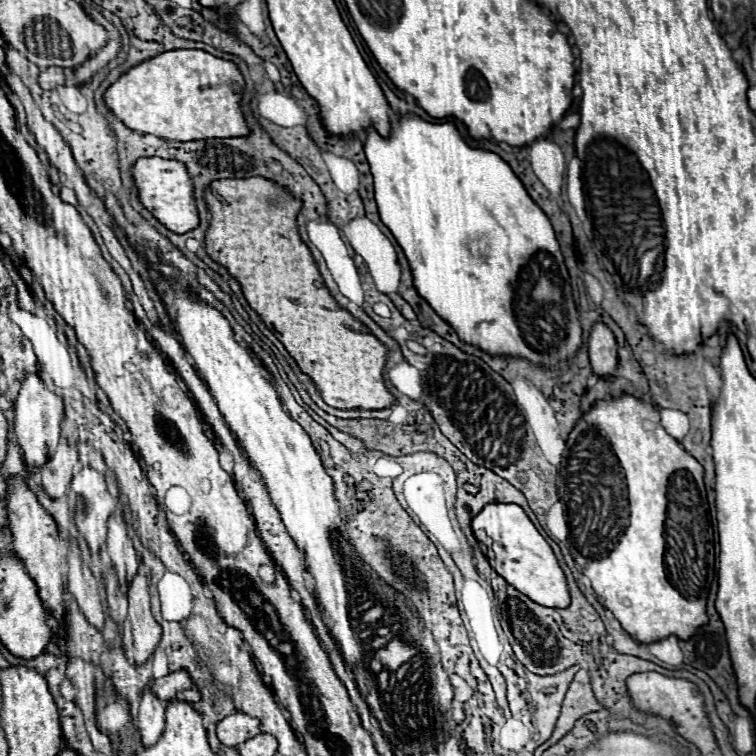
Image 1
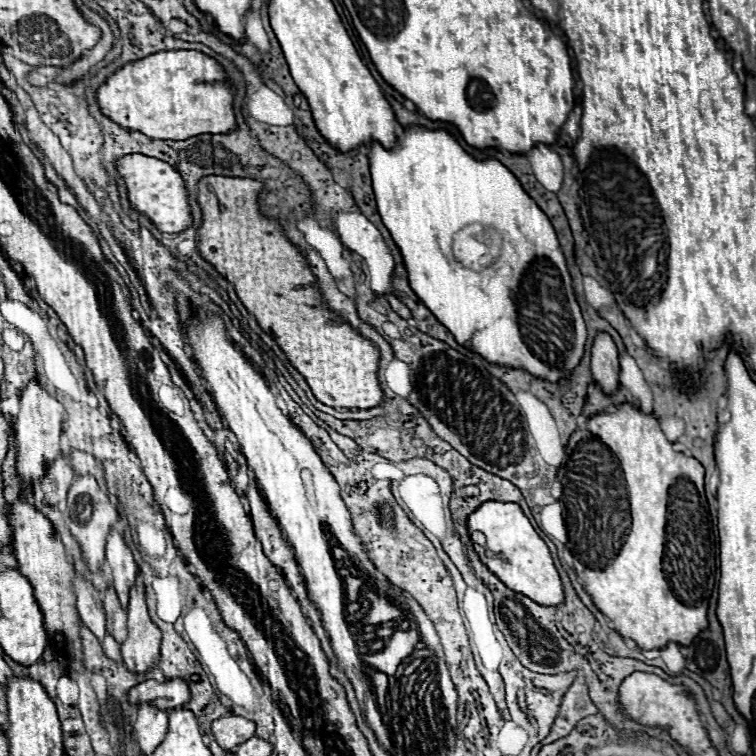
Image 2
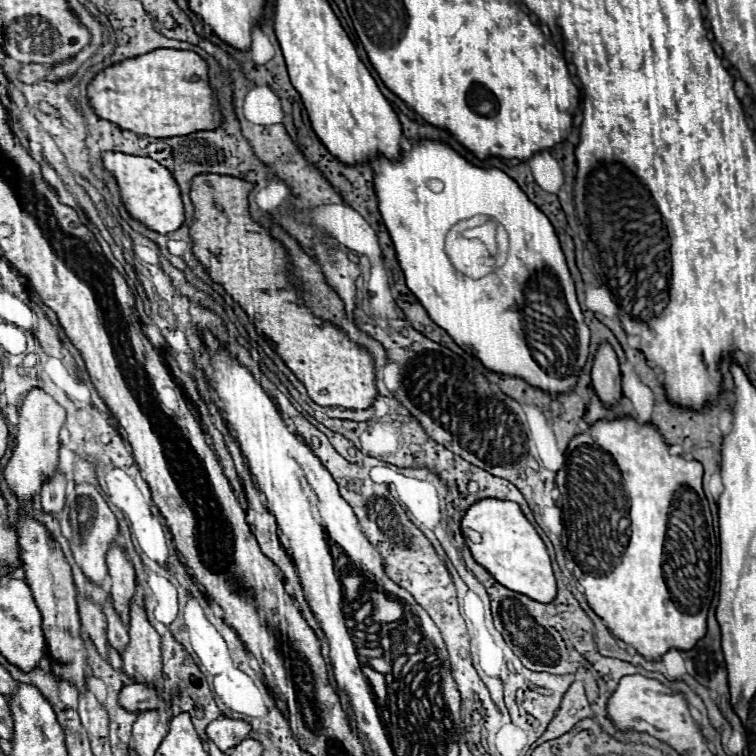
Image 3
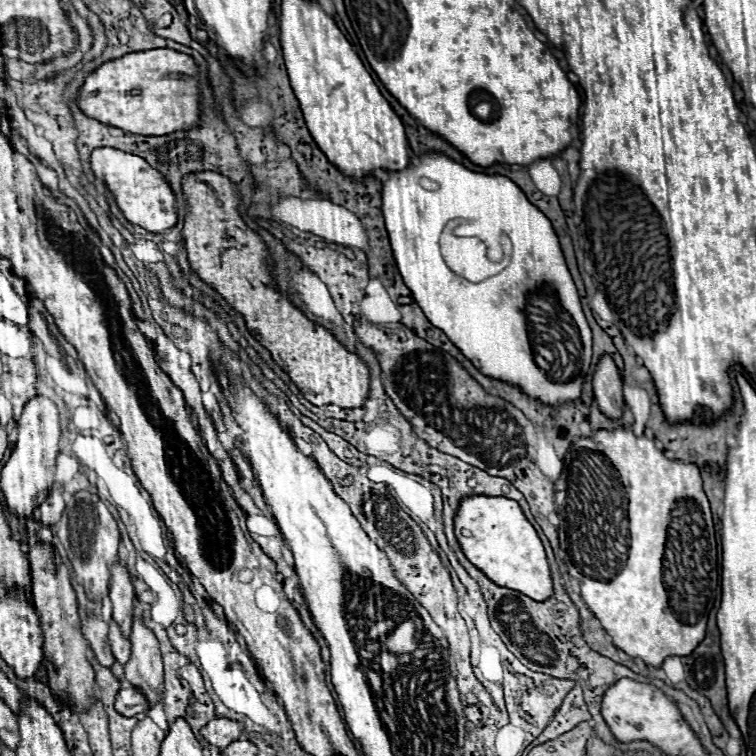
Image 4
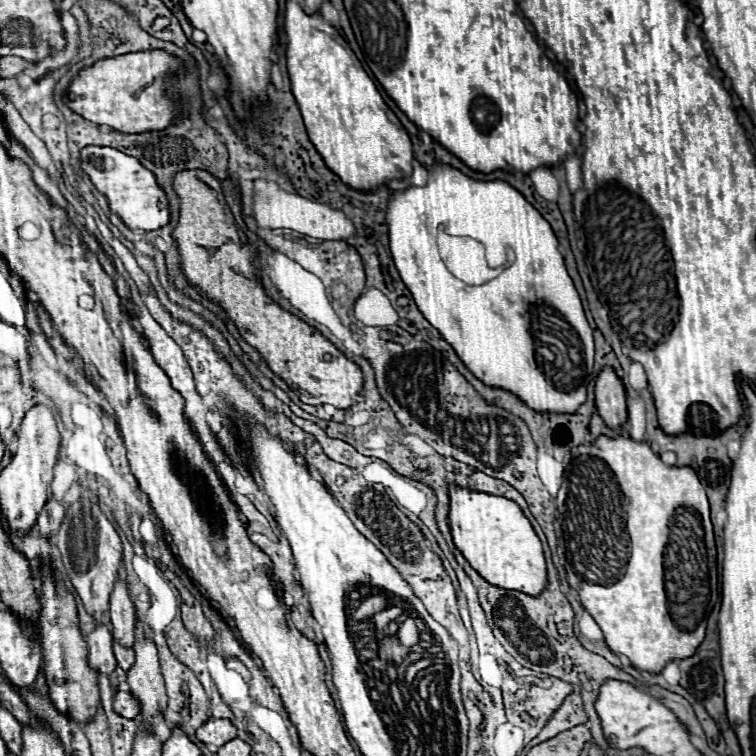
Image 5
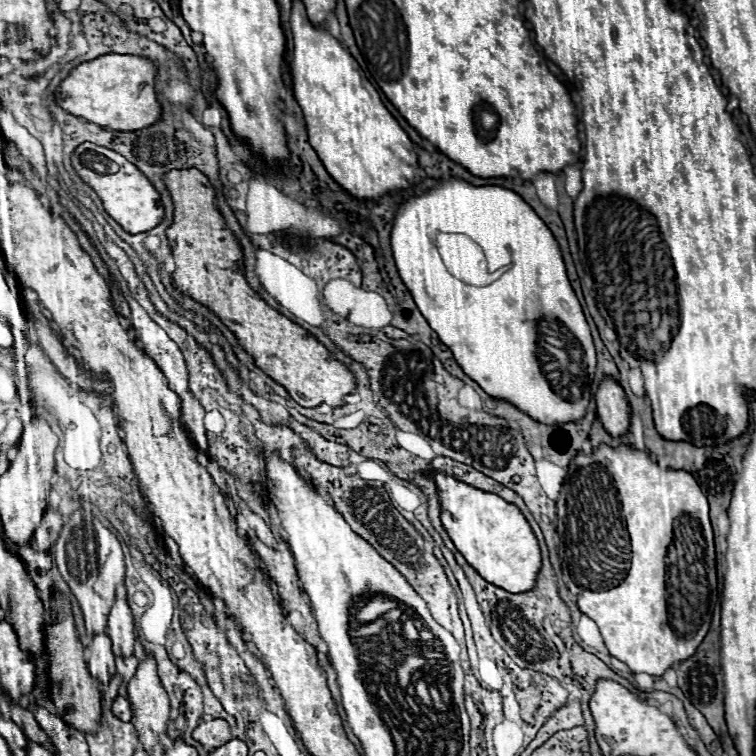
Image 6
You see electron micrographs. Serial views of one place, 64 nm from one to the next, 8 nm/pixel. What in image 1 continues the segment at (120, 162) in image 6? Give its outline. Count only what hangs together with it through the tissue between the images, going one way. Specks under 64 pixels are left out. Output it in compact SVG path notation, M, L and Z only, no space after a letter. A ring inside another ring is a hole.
M140 158L132 168L134 184L140 192L140 202L172 232L186 234L198 228L198 208L194 198L194 184L186 170L186 166L178 160L164 160L164 158Z

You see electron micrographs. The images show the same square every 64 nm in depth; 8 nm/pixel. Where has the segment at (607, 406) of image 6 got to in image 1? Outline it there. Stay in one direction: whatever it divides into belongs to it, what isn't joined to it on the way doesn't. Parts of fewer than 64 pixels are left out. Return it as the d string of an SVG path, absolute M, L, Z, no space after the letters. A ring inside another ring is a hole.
M596 322L590 330L588 338L588 354L592 362L592 370L600 378L612 378L616 372L618 356L616 356L616 338L612 330L604 322Z

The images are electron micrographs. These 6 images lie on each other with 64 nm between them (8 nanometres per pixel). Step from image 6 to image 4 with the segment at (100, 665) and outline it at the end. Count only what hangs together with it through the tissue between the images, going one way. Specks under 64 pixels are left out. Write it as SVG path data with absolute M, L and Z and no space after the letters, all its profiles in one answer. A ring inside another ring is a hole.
M90 614L90 616L84 616L82 618L82 624L84 624L84 638L90 642L98 662L106 668L110 668L114 664L114 656L110 652L110 644L108 644L108 624L96 616L96 614Z

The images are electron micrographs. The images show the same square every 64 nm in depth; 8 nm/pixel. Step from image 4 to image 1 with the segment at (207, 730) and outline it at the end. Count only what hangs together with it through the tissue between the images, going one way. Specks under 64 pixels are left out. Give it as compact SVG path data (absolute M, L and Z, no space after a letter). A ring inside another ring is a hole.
M236 712L216 724L216 734L222 744L238 746L238 744L246 742L246 738L260 734L260 720L254 716L248 716L244 712Z

